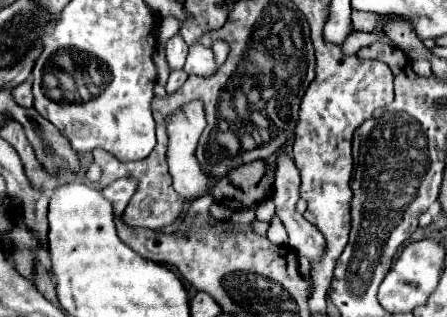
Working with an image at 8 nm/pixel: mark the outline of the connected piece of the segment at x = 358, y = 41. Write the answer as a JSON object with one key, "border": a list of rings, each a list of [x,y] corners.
{"border":[[[357,31],[347,37],[347,40],[345,40],[342,45],[342,50],[346,54],[353,54],[356,53],[361,47],[368,46],[376,41],[393,45],[391,40],[389,40],[389,38],[384,34],[375,35],[373,33],[369,34],[362,31]]]}

